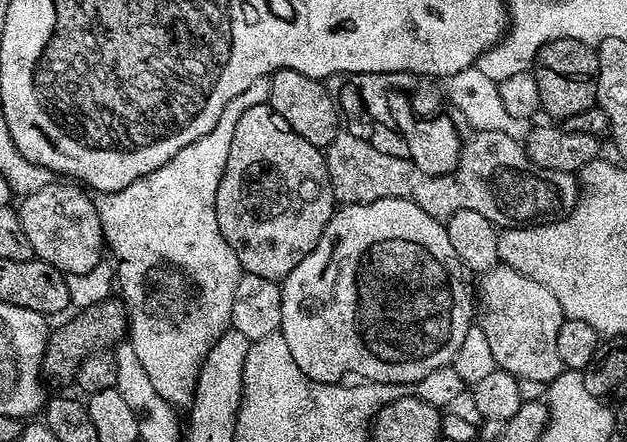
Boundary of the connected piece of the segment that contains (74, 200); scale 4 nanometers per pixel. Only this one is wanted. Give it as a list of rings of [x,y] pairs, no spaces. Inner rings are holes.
[[[52,184],[45,188],[26,195],[21,204],[18,203],[19,219],[21,228],[25,228],[25,236],[29,236],[29,244],[33,248],[35,257],[41,262],[47,262],[53,268],[57,268],[64,276],[73,274],[84,274],[89,272],[89,268],[97,268],[99,262],[105,258],[105,243],[103,240],[103,229],[99,213],[95,211],[95,203],[89,197],[82,194],[82,189],[76,188],[71,184],[58,186]]]

